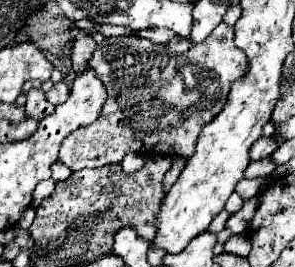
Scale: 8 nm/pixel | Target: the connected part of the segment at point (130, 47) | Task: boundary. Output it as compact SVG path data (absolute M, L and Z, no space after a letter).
M219 23L199 45L193 45L181 37L173 37L163 45L143 37L103 37L97 47L99 49L93 53L93 65L97 77L107 89L107 103L103 105L95 123L65 137L59 151L59 161L63 161L73 171L121 163L127 153L139 153L141 147L147 153L157 151L189 159L195 151L195 141L201 129L217 117L217 113L223 109L223 103L227 101L231 83L243 77L247 69L247 57L241 49L235 47L233 27L227 23Z

